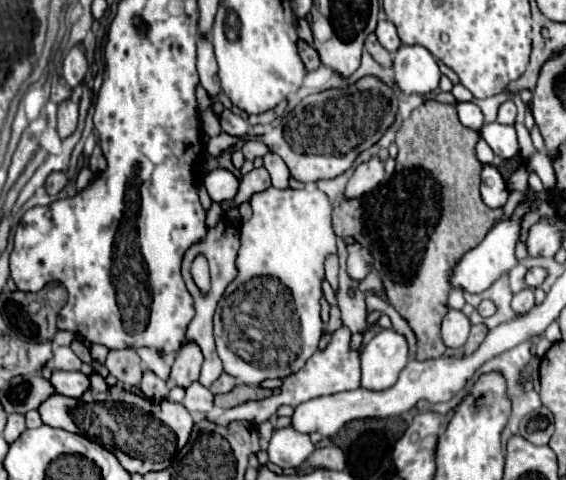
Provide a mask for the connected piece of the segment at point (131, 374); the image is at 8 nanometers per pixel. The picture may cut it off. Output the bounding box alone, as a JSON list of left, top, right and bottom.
[106,348,142,388]

